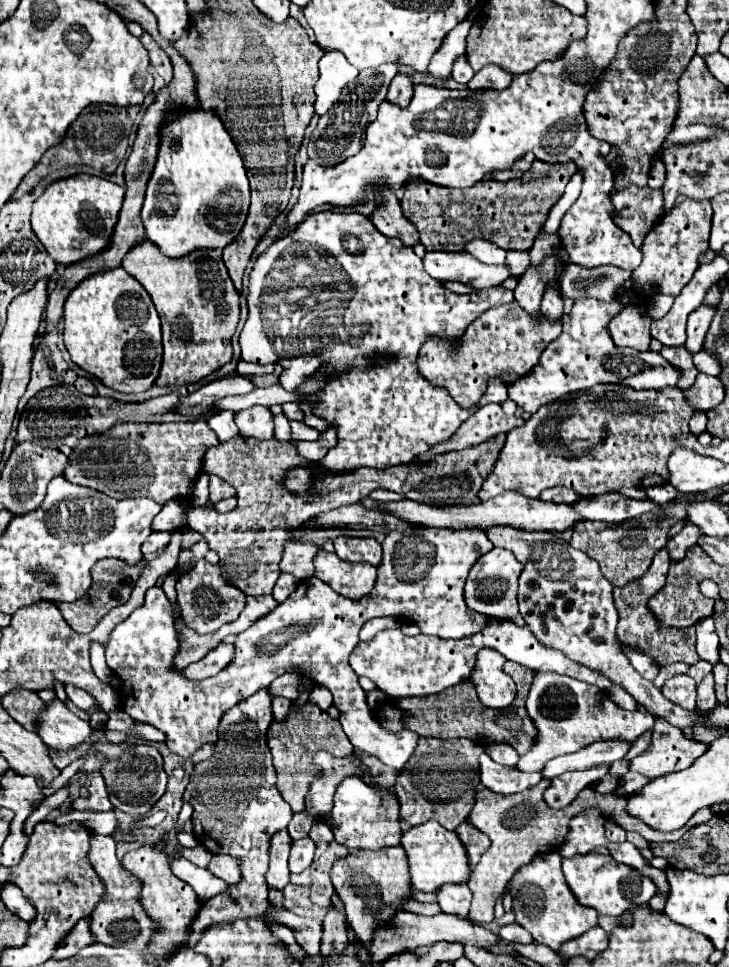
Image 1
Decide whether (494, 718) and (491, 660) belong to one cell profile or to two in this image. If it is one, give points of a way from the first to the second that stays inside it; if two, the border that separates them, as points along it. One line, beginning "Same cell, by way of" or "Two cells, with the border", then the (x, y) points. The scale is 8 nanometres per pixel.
Two cells, with the border (469, 680), (474, 684), (481, 704), (492, 709), (505, 709), (509, 707), (516, 698), (517, 685), (512, 677), (503, 670), (504, 663), (507, 660)

